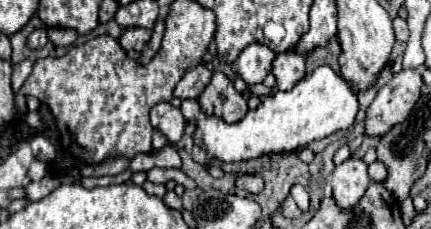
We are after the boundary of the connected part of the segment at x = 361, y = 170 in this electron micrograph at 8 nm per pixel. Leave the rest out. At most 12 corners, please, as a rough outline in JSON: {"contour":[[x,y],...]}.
{"contour":[[349,157],[331,177],[335,203],[355,207],[371,179],[367,165]]}

